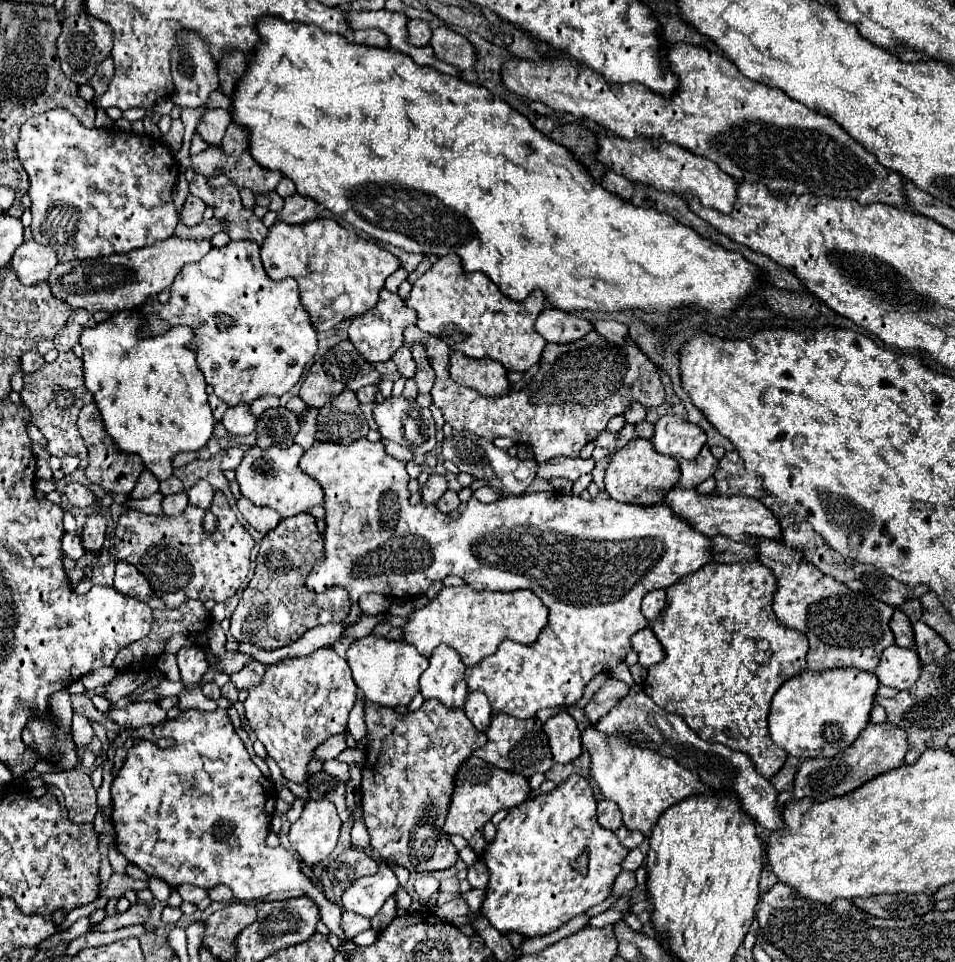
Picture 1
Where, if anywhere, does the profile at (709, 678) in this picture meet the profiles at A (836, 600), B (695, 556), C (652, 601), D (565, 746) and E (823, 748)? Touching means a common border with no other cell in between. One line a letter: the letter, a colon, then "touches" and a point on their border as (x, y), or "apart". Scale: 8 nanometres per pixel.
A: touches (775, 613)
B: touches (686, 574)
C: touches (664, 607)
D: apart
E: touches (769, 710)

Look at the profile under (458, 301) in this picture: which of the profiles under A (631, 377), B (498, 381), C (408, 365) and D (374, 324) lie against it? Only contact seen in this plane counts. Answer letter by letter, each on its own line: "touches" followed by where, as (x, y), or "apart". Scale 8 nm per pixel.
A: touches (434, 334)
B: touches (481, 358)
C: apart
D: touches (413, 309)

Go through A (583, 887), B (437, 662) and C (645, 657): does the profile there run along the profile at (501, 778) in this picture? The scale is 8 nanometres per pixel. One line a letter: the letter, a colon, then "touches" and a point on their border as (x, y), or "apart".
A: touches (517, 806)
B: apart
C: apart

